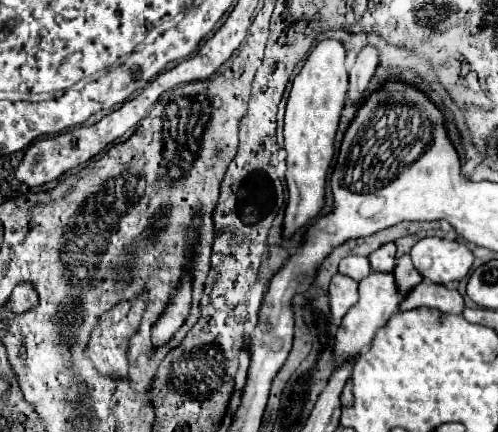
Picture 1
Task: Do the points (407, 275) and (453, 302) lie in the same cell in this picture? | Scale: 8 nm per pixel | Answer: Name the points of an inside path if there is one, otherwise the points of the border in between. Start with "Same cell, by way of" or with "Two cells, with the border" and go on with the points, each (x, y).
Two cells, with the border (403, 297), (407, 295), (407, 293), (411, 291), (413, 287), (416, 287), (416, 284), (421, 283), (421, 281), (423, 281), (424, 278)

